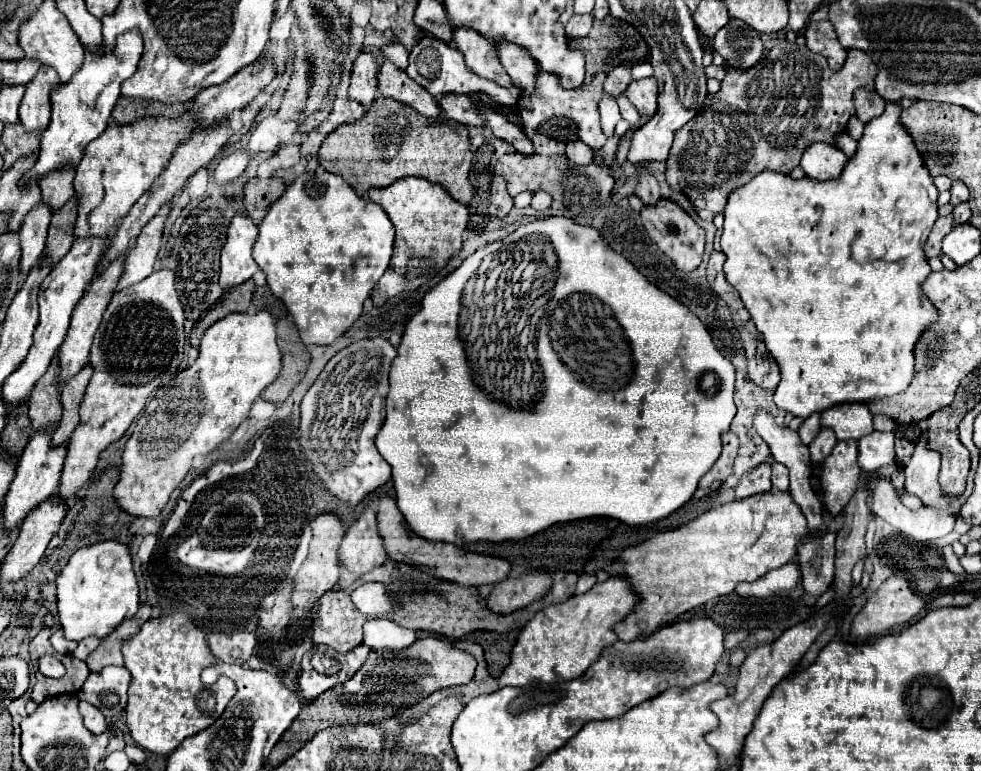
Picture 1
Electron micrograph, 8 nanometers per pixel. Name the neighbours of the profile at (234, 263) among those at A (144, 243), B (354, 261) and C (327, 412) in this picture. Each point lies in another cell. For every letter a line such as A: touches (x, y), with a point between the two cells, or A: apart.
A: apart
B: touches (252, 247)
C: apart

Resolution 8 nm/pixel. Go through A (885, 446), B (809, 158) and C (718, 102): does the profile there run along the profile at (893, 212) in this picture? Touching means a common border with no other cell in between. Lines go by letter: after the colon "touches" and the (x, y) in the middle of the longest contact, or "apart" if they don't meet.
A: apart
B: touches (829, 178)
C: touches (750, 180)

